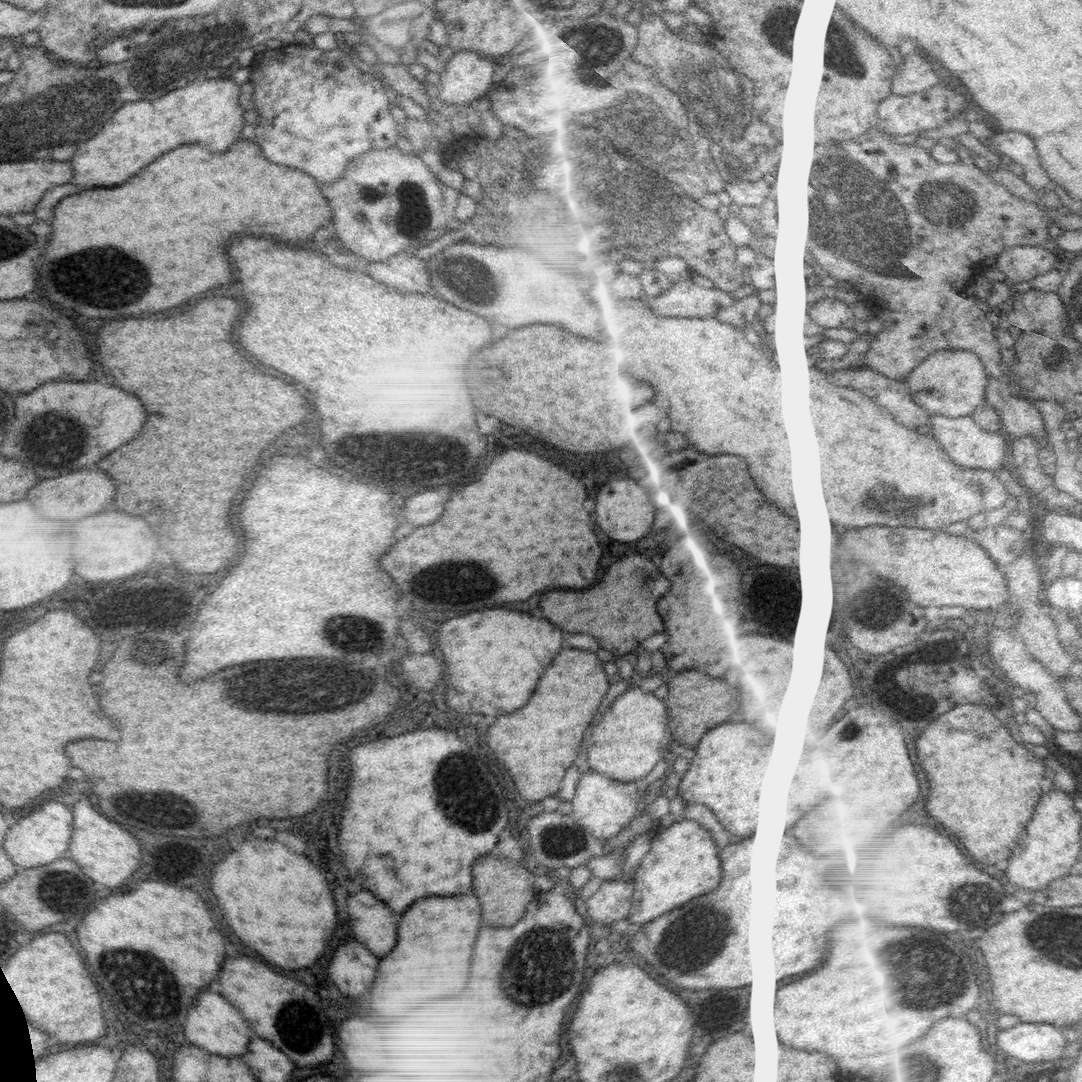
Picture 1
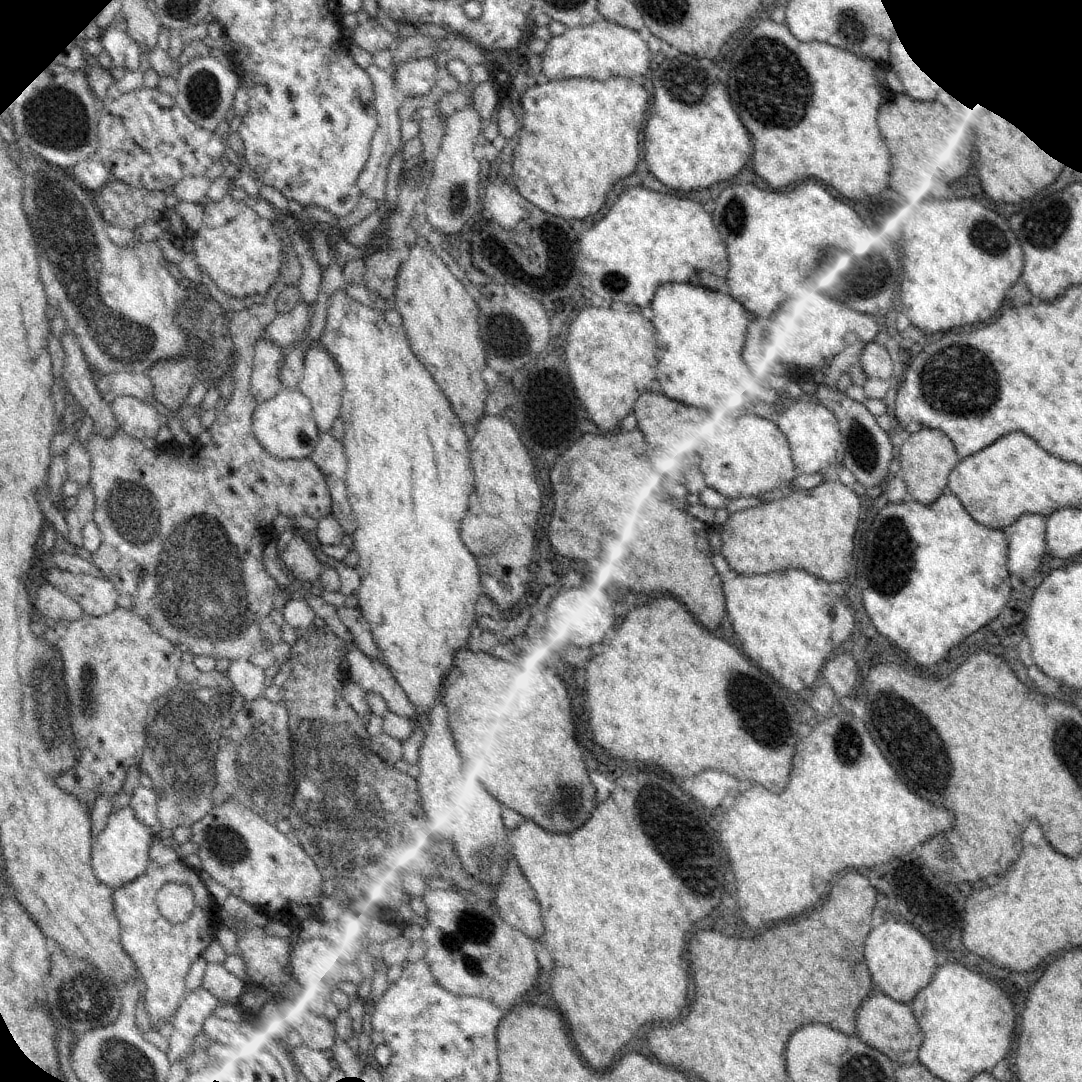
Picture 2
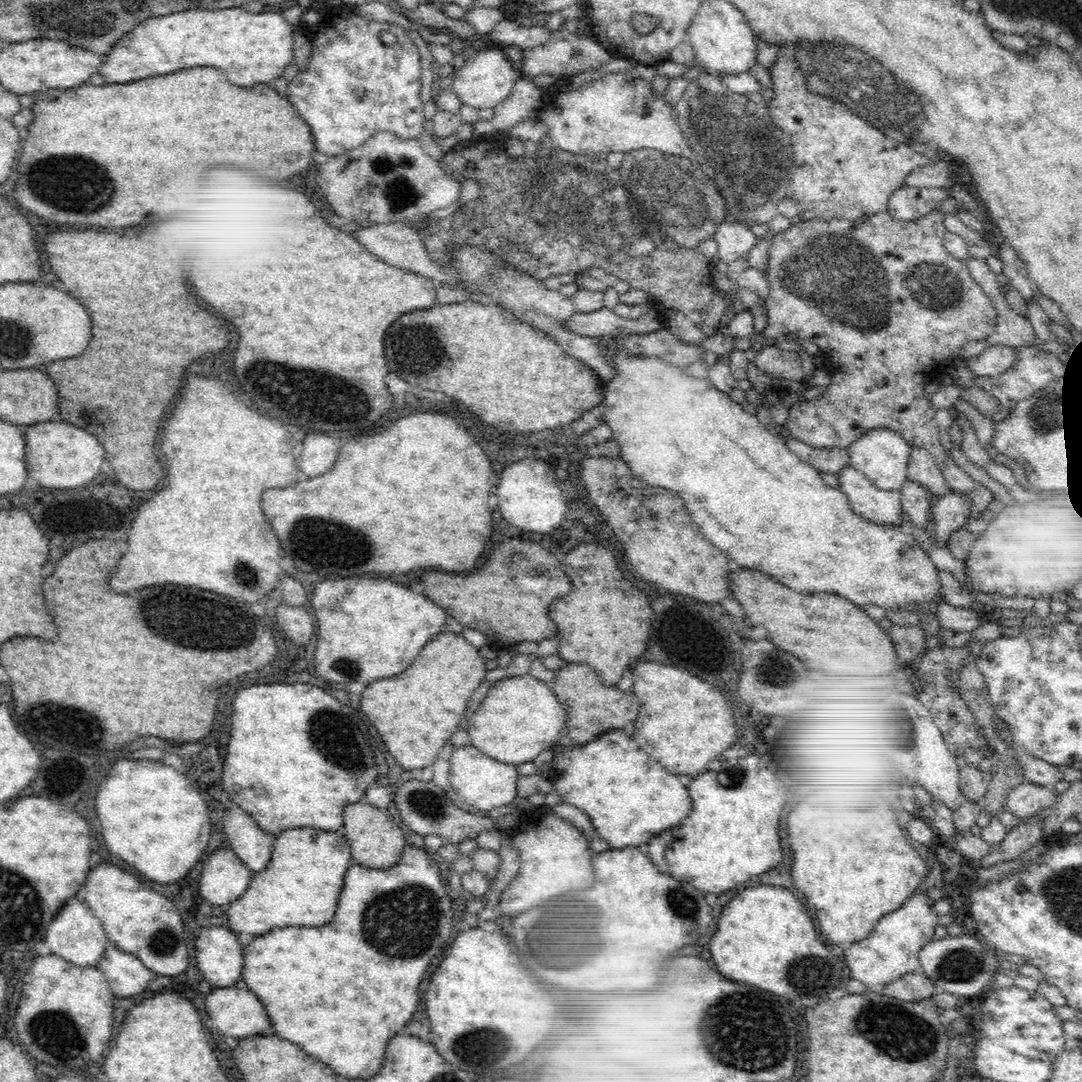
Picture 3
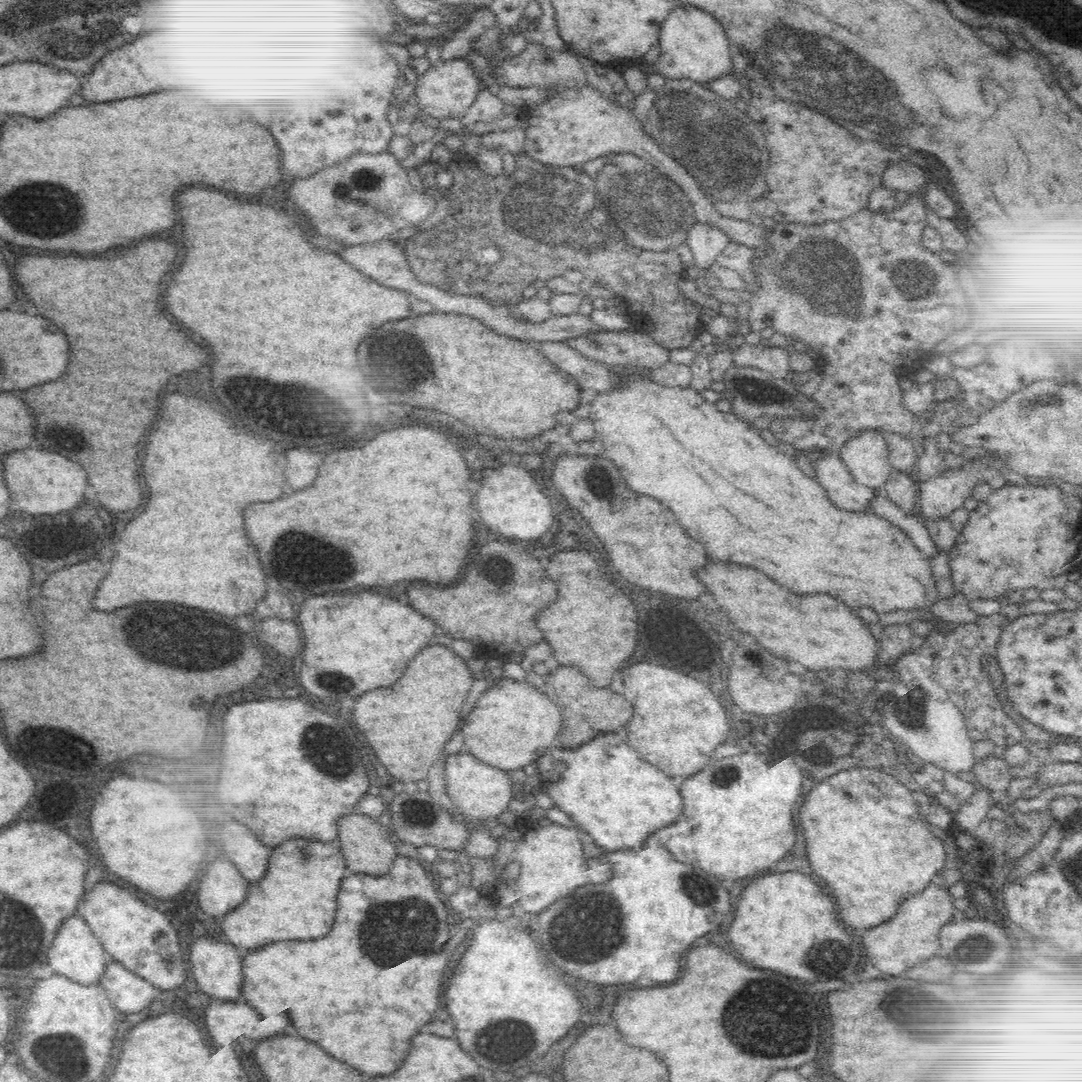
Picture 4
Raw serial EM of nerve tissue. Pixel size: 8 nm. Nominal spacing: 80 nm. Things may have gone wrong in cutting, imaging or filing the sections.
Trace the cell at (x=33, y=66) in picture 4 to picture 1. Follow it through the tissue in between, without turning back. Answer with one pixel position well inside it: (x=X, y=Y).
(x=6, y=189)

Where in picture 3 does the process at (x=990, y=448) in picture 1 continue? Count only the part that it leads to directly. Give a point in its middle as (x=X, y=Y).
(x=880, y=507)

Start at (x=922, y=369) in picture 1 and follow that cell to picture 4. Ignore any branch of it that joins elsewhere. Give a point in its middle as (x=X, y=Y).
(x=867, y=455)

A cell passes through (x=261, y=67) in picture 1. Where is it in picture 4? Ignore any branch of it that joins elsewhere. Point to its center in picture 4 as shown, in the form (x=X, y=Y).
(x=336, y=99)

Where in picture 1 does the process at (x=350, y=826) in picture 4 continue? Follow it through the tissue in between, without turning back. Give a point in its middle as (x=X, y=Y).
(x=506, y=892)

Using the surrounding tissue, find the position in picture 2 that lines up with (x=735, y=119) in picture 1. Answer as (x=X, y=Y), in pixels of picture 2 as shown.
(x=191, y=699)

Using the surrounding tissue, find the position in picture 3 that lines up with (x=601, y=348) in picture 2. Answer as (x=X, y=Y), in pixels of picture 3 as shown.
(x=697, y=723)

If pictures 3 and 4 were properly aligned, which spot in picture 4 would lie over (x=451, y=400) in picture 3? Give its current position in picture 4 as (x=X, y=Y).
(x=434, y=411)

